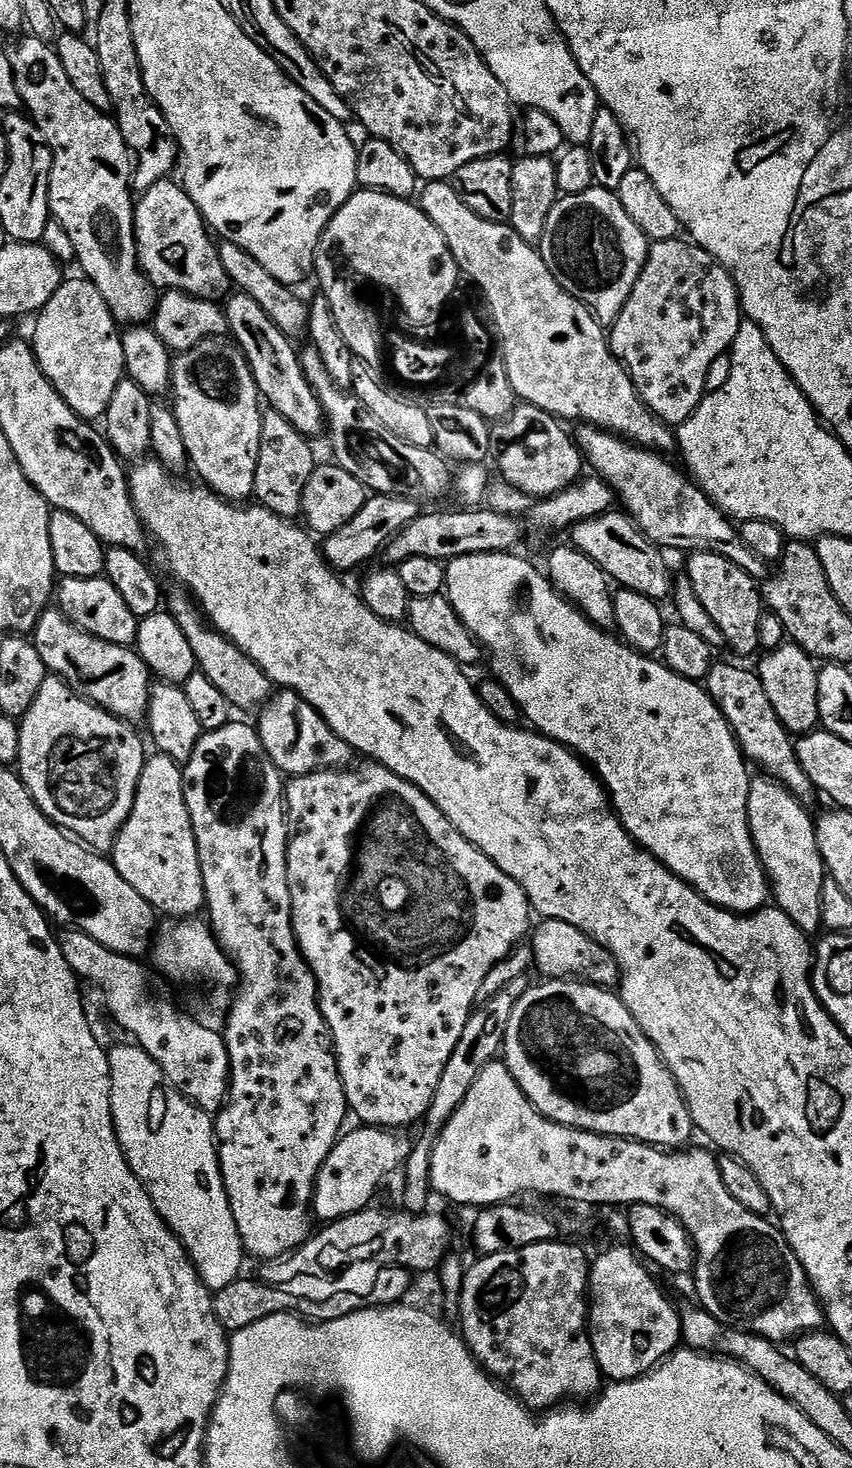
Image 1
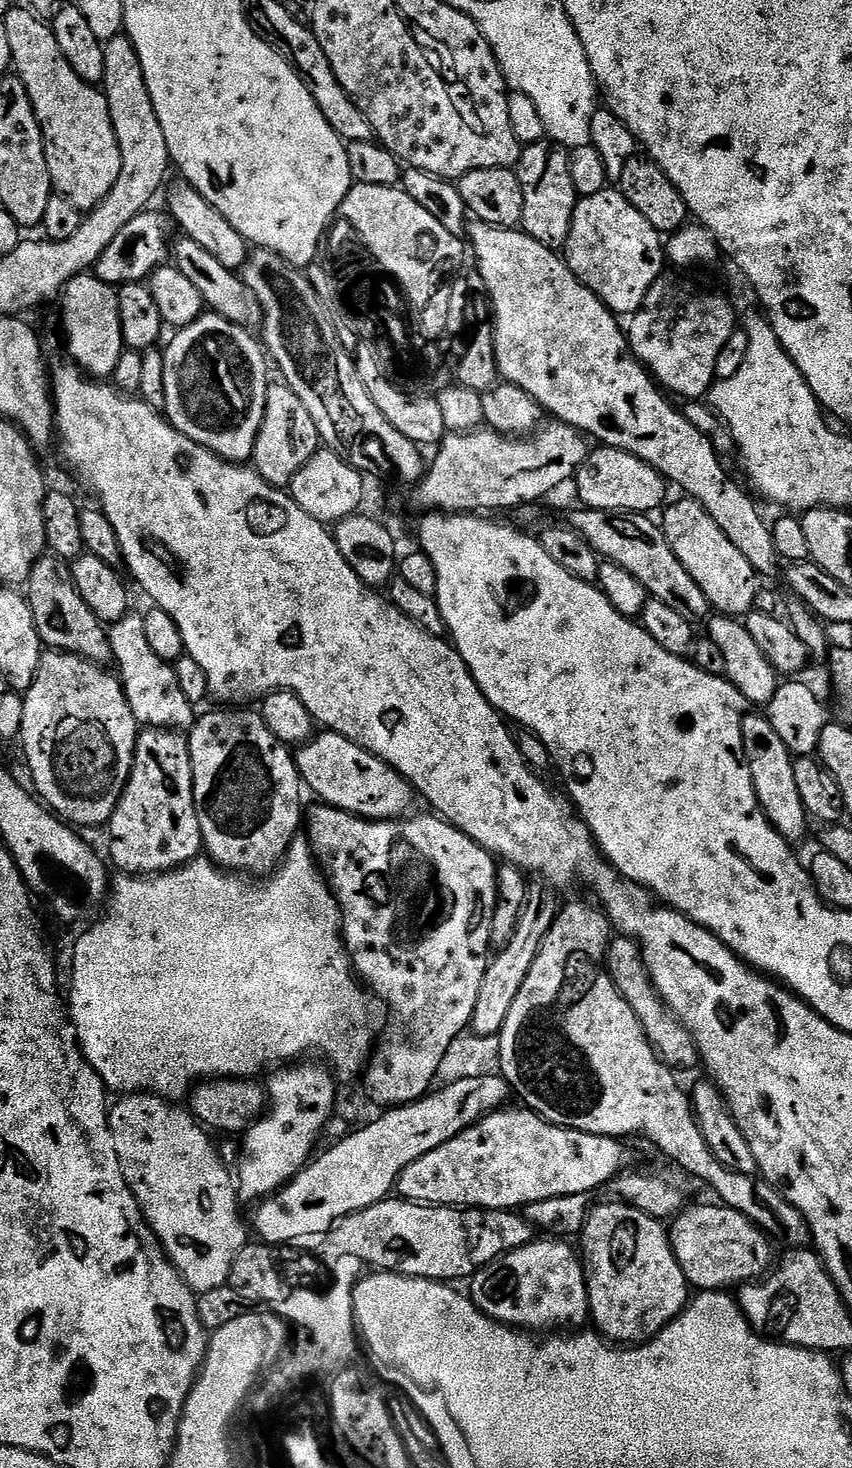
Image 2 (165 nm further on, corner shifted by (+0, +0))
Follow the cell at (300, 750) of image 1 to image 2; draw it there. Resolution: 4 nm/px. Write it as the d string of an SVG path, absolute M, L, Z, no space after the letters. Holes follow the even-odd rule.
M331 730L317 731L299 745L294 752L294 761L307 791L309 788L317 792L320 795L317 797L332 808L360 816L364 820L400 818L412 804L414 789L408 781L353 740L347 740Z

